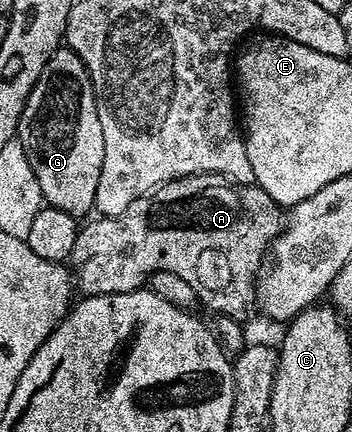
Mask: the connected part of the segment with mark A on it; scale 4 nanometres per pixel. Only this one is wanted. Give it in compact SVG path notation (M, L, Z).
M195 174L172 180L145 196L135 198L135 202L131 202L121 216L96 219L85 222L90 224L80 225L75 246L67 261L78 293L102 296L136 292L154 272L170 272L179 274L179 278L191 286L194 297L200 303L202 300L216 314L237 318L240 312L254 307L259 273L283 227L283 208L256 183L235 184L226 176Z

